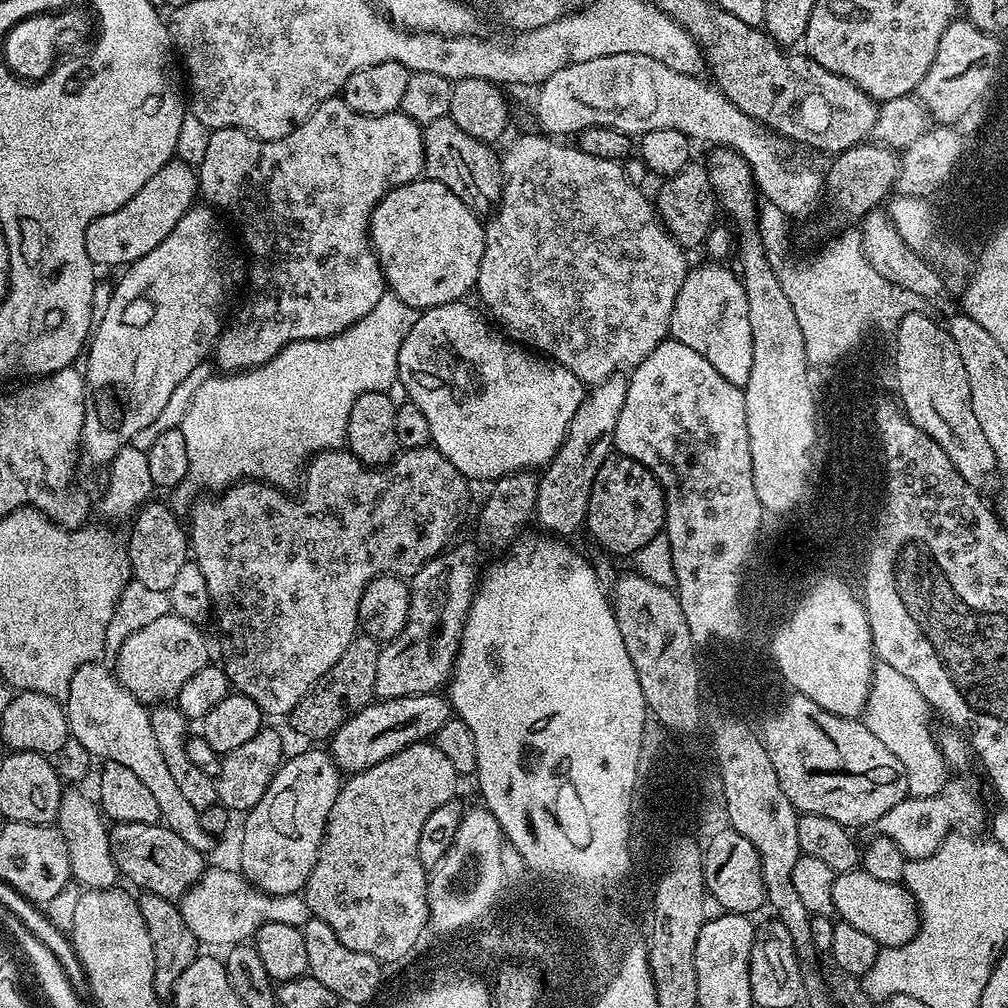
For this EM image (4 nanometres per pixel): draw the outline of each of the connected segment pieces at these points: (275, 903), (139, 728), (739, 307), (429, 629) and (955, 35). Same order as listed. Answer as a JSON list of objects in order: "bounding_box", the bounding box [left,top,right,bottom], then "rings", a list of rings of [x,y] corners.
[{"bounding_box":[178,867,310,948],"rings":[[[209,867],[198,883],[181,897],[178,907],[183,921],[201,944],[229,948],[255,937],[259,928],[268,922],[303,927],[310,918],[308,904],[297,893],[267,895],[254,887],[240,871]]]},{"bounding_box":[66,662,214,854],"rings":[[[97,662],[82,666],[74,670],[70,678],[66,711],[71,739],[82,742],[82,746],[86,746],[97,761],[118,762],[118,766],[128,767],[150,789],[150,794],[154,794],[164,827],[174,830],[174,834],[183,838],[187,845],[194,846],[194,850],[208,854],[214,838],[202,830],[199,811],[188,807],[174,778],[170,778],[170,770],[162,759],[162,750],[158,750],[158,738],[152,729],[149,709],[126,691],[115,675],[109,669],[107,672],[102,665]]]},{"bounding_box":[668,262,754,388],"rings":[[[707,262],[701,268],[693,267],[674,298],[668,331],[671,339],[690,346],[702,354],[726,382],[743,388],[750,378],[750,365],[754,362],[754,338],[750,338],[750,306],[746,306],[744,282],[720,262]]]},{"bounding_box":[374,544,485,699],"rings":[[[458,544],[426,562],[422,570],[411,576],[406,626],[393,640],[387,641],[378,654],[374,693],[379,699],[417,696],[436,692],[447,685],[456,662],[456,652],[460,649],[472,596],[476,593],[477,583],[482,576],[482,565],[485,563],[478,545]]]},{"bounding_box":[915,18,1000,125],"rings":[[[957,18],[946,26],[942,34],[942,42],[938,42],[938,54],[934,54],[934,62],[930,62],[930,70],[926,70],[926,78],[916,87],[915,95],[924,106],[924,111],[937,125],[944,120],[952,120],[960,112],[968,108],[968,104],[978,98],[985,99],[986,90],[992,84],[996,71],[1000,68],[1000,44],[995,35],[978,30],[967,18]]]}]

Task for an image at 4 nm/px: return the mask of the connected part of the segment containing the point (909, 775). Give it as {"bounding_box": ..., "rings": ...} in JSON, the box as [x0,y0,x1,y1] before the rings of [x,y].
{"bounding_box":[862,663,946,796],"rings":[[[877,663],[873,667],[872,685],[862,722],[872,731],[874,738],[878,738],[878,742],[882,742],[882,746],[902,762],[910,796],[933,796],[941,792],[946,783],[944,753],[928,729],[928,715],[930,709],[926,698],[922,698],[918,686],[914,686],[910,678],[902,678],[894,666]]]}

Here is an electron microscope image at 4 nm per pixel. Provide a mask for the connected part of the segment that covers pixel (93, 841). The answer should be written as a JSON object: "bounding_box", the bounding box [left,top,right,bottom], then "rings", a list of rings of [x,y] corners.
{"bounding_box":[54,791,118,890],"rings":[[[61,791],[54,824],[60,829],[68,847],[72,880],[84,890],[113,887],[117,883],[118,873],[114,858],[110,854],[110,828],[104,813],[100,811],[99,803],[93,797],[91,800],[80,792]]]}

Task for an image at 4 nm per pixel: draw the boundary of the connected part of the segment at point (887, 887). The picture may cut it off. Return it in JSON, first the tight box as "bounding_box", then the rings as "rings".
{"bounding_box":[834,870,920,948],"rings":[[[857,870],[841,872],[834,882],[835,915],[841,921],[870,934],[881,948],[898,947],[914,938],[920,924],[919,906],[903,883],[882,882],[874,874]]]}

